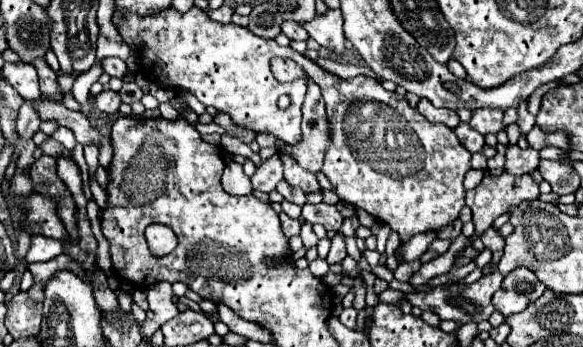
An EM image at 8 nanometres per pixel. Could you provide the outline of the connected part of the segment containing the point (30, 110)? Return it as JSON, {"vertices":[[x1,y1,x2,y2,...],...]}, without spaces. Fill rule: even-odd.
{"vertices":[[38,98,34,102,26,100,22,106,20,106,20,112,18,112,18,120,16,120,16,134,20,138,32,138,38,130,40,130,40,120,38,120,38,114,34,114,34,104,38,102,44,102,48,98]]}

